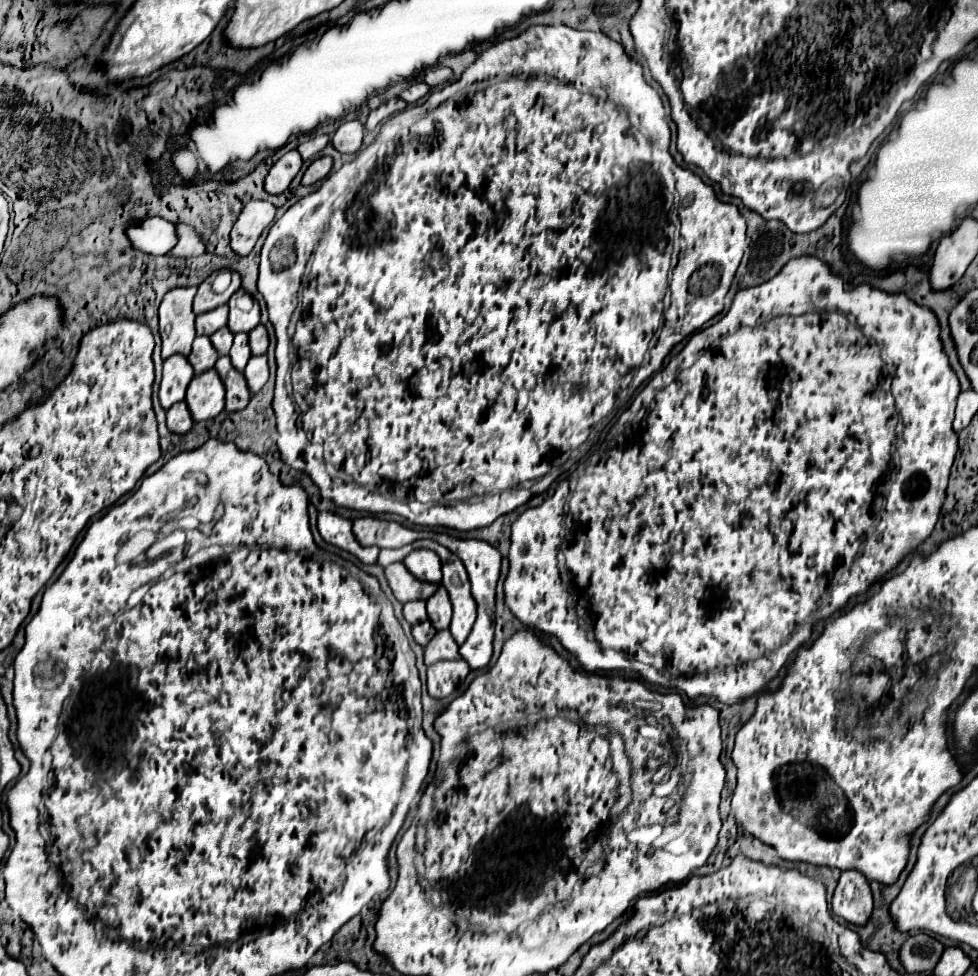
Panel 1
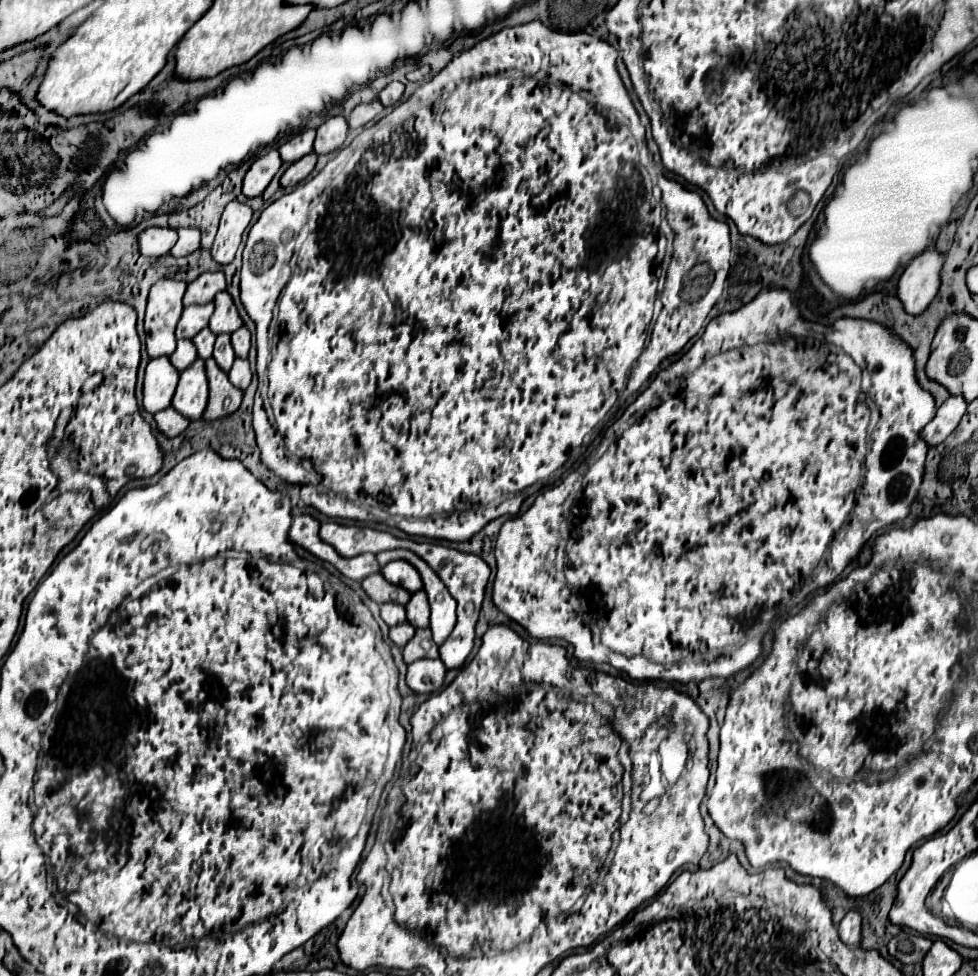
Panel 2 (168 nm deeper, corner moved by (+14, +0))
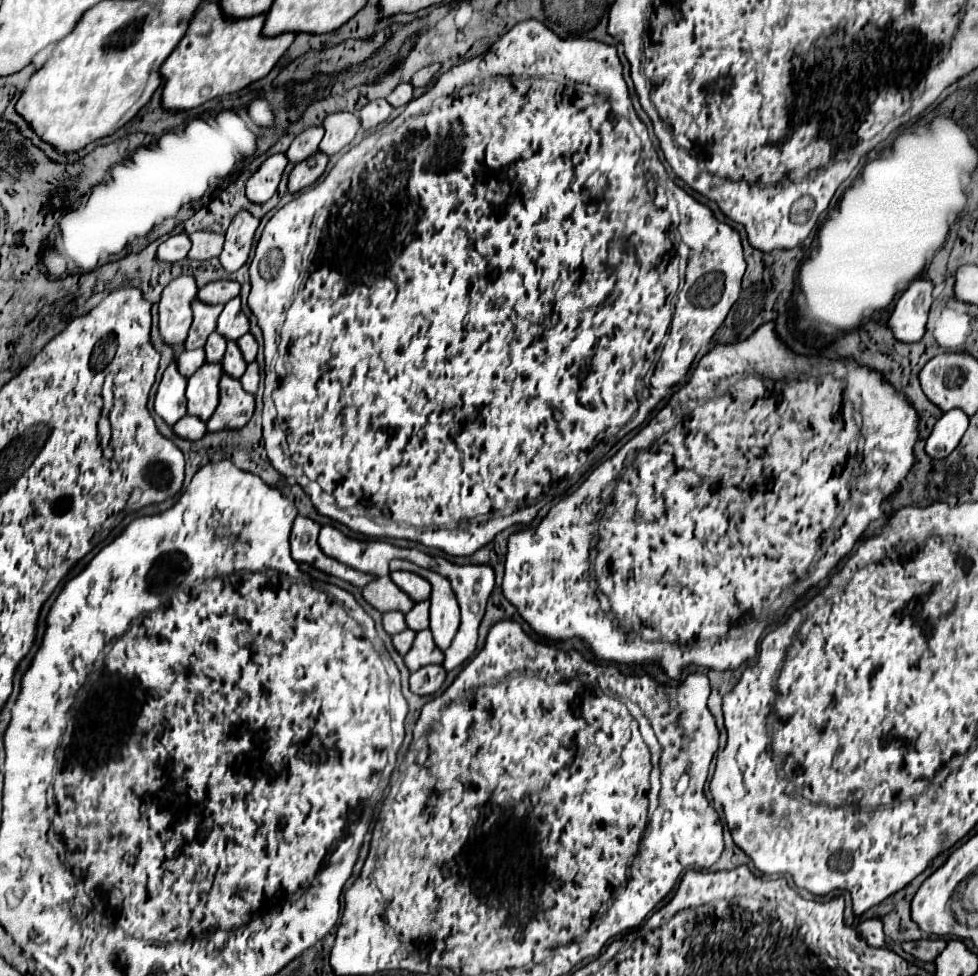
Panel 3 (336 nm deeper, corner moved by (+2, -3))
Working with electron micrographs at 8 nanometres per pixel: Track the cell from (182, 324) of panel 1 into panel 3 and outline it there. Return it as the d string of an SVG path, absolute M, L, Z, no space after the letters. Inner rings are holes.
M190 276L174 278L162 292L160 300L160 334L176 352L182 350L182 342L192 322L190 304L196 298L196 282Z

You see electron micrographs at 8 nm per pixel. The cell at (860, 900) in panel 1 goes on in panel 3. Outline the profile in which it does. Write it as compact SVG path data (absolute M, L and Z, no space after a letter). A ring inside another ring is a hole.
M870 918L858 926L858 932L868 940L870 946L884 946L882 922L878 918Z

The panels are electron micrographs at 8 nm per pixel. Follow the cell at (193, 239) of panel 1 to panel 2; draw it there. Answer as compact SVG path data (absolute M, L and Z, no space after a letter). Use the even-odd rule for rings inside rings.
M178 229L178 241L172 247L172 257L186 257L200 247L200 231L198 229Z

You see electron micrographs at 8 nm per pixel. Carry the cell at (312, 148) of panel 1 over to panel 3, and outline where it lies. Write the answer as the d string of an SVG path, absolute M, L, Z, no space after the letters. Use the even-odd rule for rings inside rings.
M312 126L312 128L306 128L300 136L294 138L294 142L290 144L286 156L292 164L298 164L306 158L310 158L310 154L316 154L318 152L318 144L324 136L324 128L322 126Z

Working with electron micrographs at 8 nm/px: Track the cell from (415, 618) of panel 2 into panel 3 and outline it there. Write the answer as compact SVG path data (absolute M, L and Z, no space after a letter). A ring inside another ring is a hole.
M416 602L414 608L404 618L406 620L406 628L410 628L414 632L420 632L420 630L428 628L428 624L430 624L428 606L430 606L430 602Z

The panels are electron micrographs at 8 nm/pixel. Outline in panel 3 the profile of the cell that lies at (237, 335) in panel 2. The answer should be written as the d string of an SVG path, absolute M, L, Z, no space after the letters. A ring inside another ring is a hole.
M250 332L244 334L242 338L238 338L236 344L238 344L238 348L240 348L240 352L242 352L242 356L244 356L246 362L254 362L256 360L258 344L256 344L256 340L254 340L254 336Z

